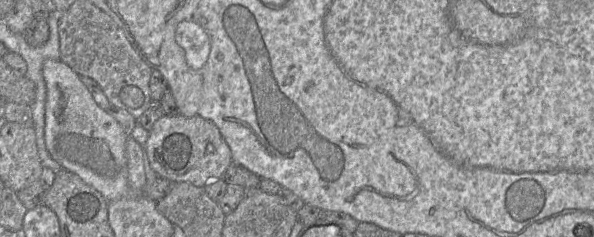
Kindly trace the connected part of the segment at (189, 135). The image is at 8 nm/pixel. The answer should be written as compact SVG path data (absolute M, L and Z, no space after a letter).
M163 115L154 123L148 140L142 147L147 153L151 168L160 177L171 182L189 182L198 187L222 178L233 162L230 148L218 127L199 115Z

